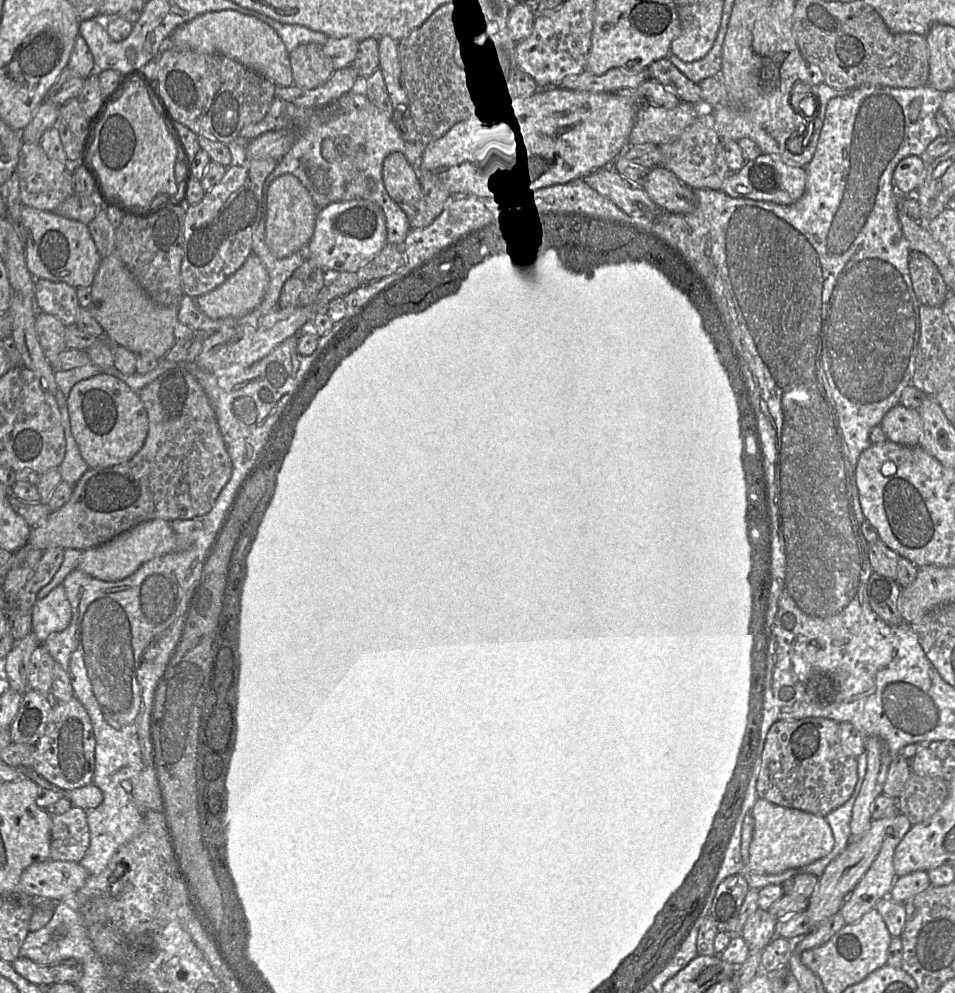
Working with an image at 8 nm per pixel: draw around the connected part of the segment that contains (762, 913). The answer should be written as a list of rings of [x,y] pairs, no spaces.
[[[757,909],[744,925],[742,937],[749,952],[762,952],[774,939],[777,921],[768,911]]]

